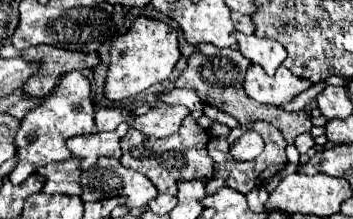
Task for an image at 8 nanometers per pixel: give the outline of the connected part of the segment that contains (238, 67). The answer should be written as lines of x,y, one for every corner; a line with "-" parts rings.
199,44
199,46
195,46
195,52
187,60
187,68
175,80
175,88
195,90
197,96
203,100
203,104
215,106
215,108
231,114
239,124
251,124
257,120
265,120
265,122
269,122
281,130
287,144
293,144
299,134
311,130
311,126
313,126
311,118
303,110
285,112
281,108
265,106
265,104
259,104
259,102
247,98
247,94
243,90
243,74
247,72
249,64
251,62
247,62
247,58
243,58
243,54
239,50
233,50
233,48
221,50
213,44

